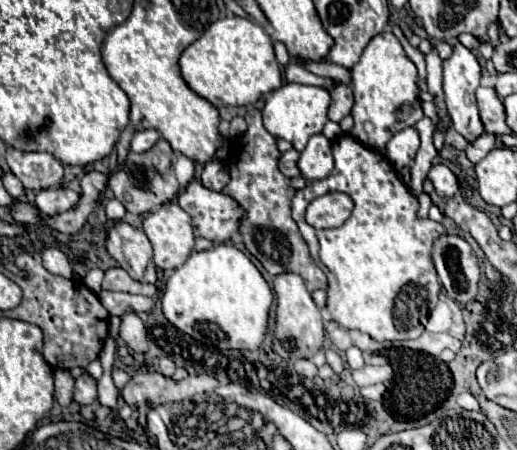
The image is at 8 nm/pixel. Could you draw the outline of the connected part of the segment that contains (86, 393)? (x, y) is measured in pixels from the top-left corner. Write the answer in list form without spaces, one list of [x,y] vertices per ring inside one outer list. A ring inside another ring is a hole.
[[[84,373],[76,379],[74,401],[80,405],[90,405],[94,399],[96,399],[96,381],[88,373]]]

